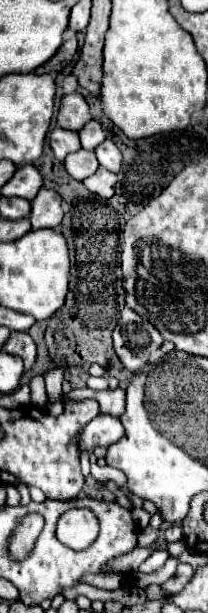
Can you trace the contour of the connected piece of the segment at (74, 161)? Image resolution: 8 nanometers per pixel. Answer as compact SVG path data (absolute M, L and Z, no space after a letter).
M80 149L80 151L70 153L66 157L64 167L66 167L66 171L68 171L70 177L74 177L78 181L84 181L86 177L90 177L98 169L98 161L96 161L96 155L92 151Z

